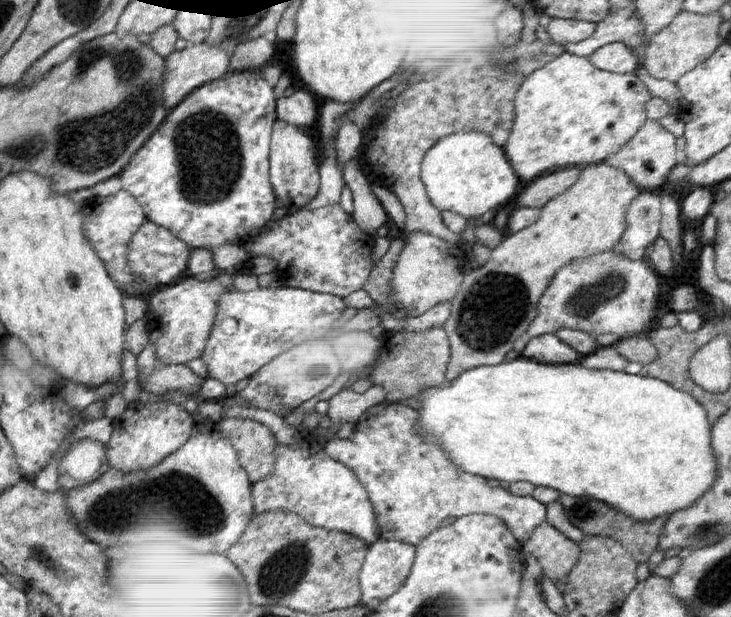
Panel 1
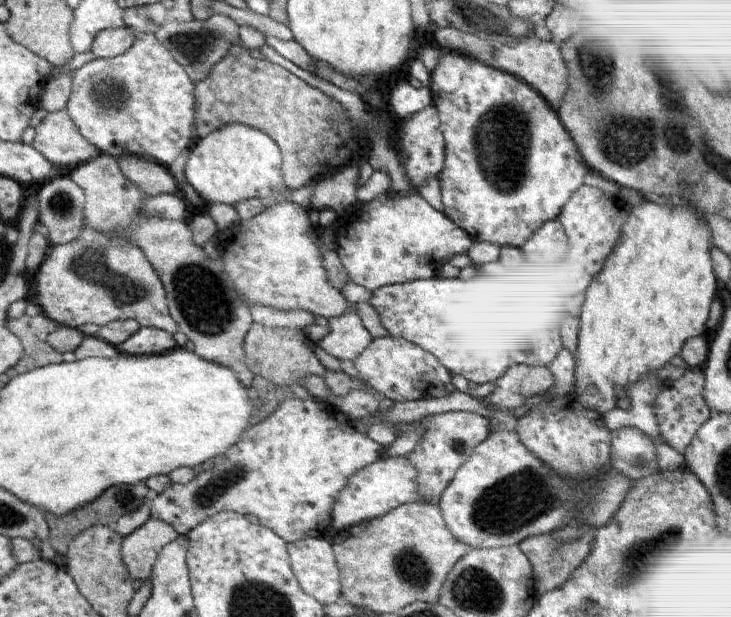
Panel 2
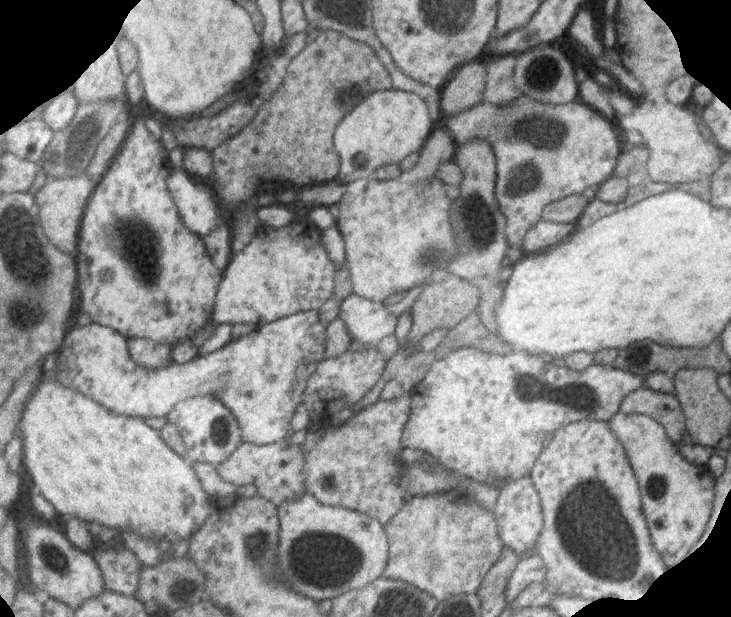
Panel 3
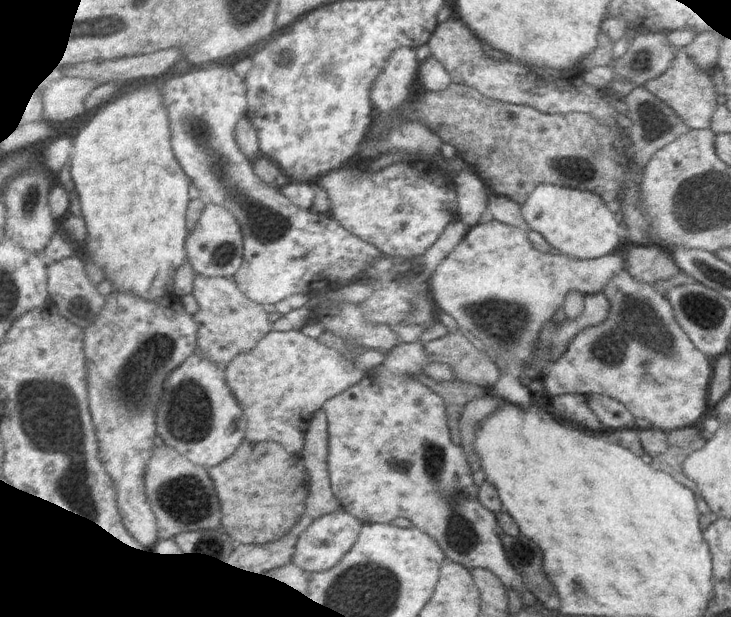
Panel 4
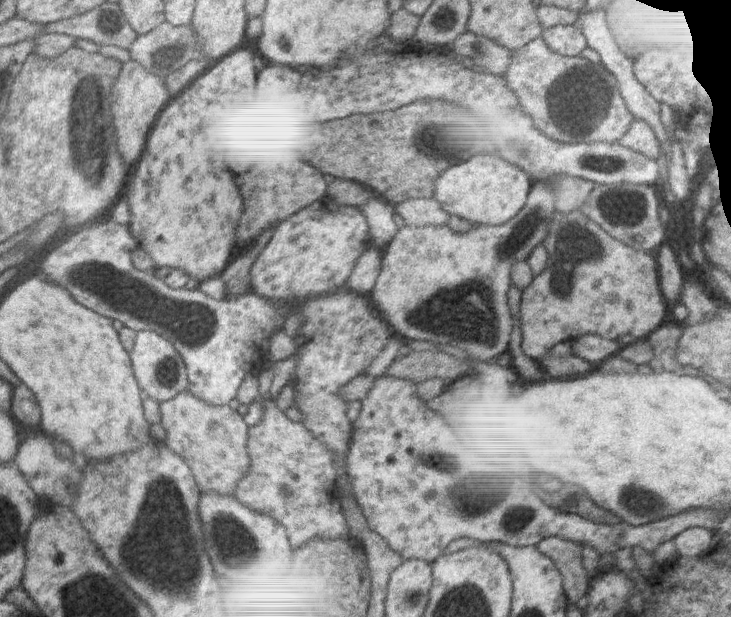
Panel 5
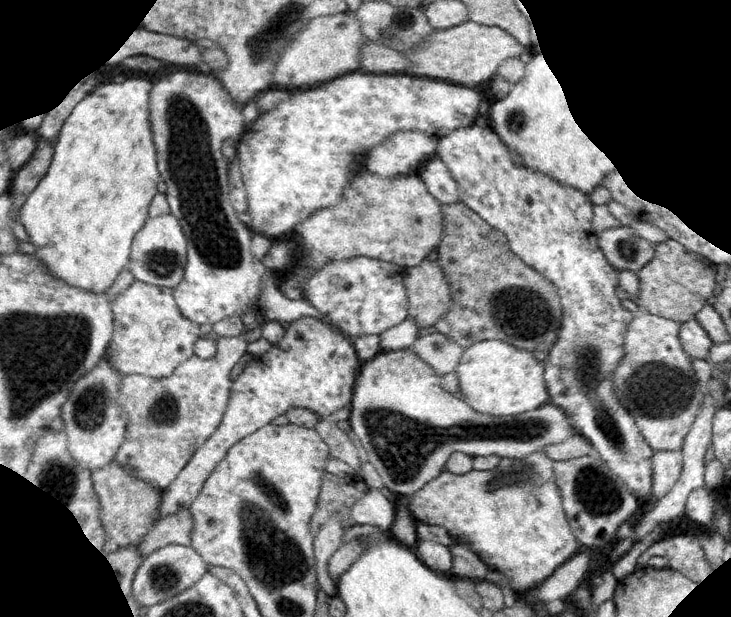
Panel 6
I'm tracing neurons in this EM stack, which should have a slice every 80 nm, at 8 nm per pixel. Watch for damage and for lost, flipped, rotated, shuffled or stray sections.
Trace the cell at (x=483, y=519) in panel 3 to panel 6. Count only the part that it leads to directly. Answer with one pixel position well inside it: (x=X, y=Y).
(x=128, y=509)

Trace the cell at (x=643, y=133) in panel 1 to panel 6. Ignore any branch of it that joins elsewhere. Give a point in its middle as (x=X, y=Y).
(x=667, y=470)

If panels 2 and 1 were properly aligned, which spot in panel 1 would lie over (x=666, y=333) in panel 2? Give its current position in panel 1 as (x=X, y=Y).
(x=38, y=339)

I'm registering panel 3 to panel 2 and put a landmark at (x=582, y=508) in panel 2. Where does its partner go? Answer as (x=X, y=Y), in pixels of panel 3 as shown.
(x=257, y=599)

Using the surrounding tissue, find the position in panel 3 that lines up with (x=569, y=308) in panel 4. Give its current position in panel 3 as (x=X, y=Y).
(x=460, y=187)

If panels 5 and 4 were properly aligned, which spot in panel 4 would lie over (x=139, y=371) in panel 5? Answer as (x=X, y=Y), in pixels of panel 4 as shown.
(x=190, y=245)

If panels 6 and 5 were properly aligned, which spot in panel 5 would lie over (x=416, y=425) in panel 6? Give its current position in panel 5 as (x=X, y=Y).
(x=467, y=284)

